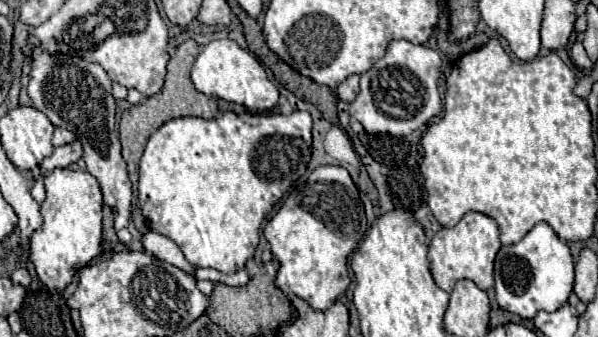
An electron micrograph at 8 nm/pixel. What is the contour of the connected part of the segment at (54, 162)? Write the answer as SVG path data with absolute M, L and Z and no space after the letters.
M75 141L75 143L69 143L69 145L61 145L61 147L55 147L53 155L45 157L41 161L41 169L45 173L51 173L53 169L65 169L67 165L79 161L79 157L83 155L83 149L81 149L81 143Z

